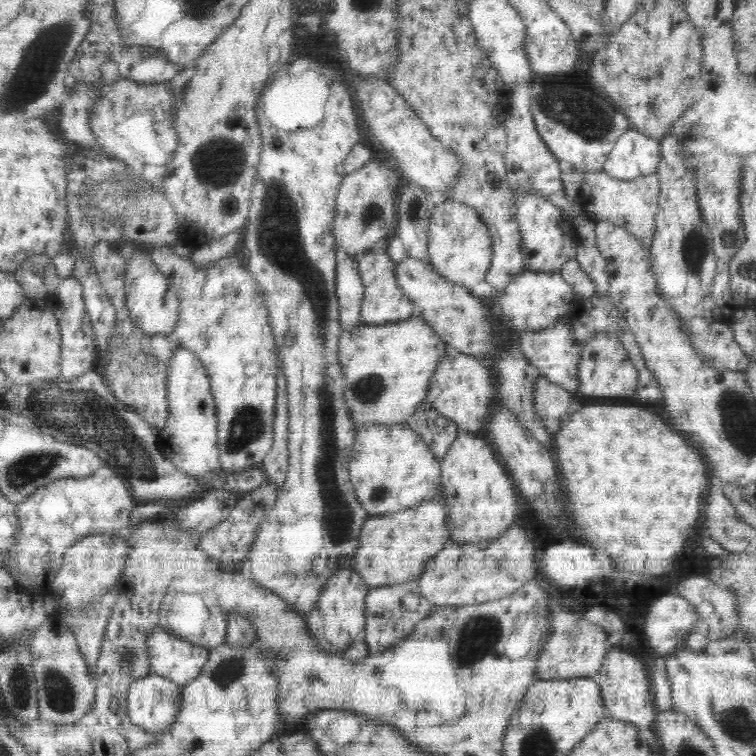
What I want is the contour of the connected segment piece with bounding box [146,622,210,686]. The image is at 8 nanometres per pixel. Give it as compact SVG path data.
M161 622L152 634L146 636L150 672L181 686L194 680L202 672L209 651L206 647L169 633Z

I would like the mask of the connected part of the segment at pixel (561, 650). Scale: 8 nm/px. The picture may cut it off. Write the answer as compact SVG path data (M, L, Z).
M579 622L579 631L574 638L568 638L568 633L556 631L551 634L542 648L542 652L536 656L536 677L538 680L556 680L567 678L593 678L602 664L606 653L615 640L600 626L590 622Z

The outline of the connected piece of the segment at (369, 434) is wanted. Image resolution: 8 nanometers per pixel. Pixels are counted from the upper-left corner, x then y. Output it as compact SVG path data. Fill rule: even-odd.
M404 424L359 427L349 462L349 477L357 501L370 514L388 514L416 508L440 490L441 462L422 440Z

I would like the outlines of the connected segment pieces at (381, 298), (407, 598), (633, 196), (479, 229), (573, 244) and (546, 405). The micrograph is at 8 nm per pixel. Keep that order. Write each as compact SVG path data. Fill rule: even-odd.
M392 242L382 244L379 249L372 250L358 258L358 275L364 285L364 294L360 306L360 323L362 325L382 325L388 322L402 322L415 315L416 308L396 285L392 268L398 258L398 253Z
M416 580L369 589L365 600L364 628L360 639L366 643L370 654L384 653L390 648L395 648L399 642L405 642L407 636L412 634L414 627L428 614L436 611L436 607L432 603L418 597L415 589Z
M604 171L586 173L573 184L576 200L594 220L610 221L625 226L630 234L637 236L648 249L656 232L656 212L660 192L658 173L650 173L631 181L616 180Z
M438 199L426 236L428 252L424 260L448 281L468 290L484 290L484 280L492 256L490 237L486 228L487 225L482 222L476 209L464 203Z
M534 194L514 196L515 217L522 237L524 267L530 271L560 273L563 266L577 256L578 238L564 210L552 205L546 197Z
M539 378L536 385L536 394L531 398L534 411L551 426L566 418L579 402L576 393L566 391L546 379Z

